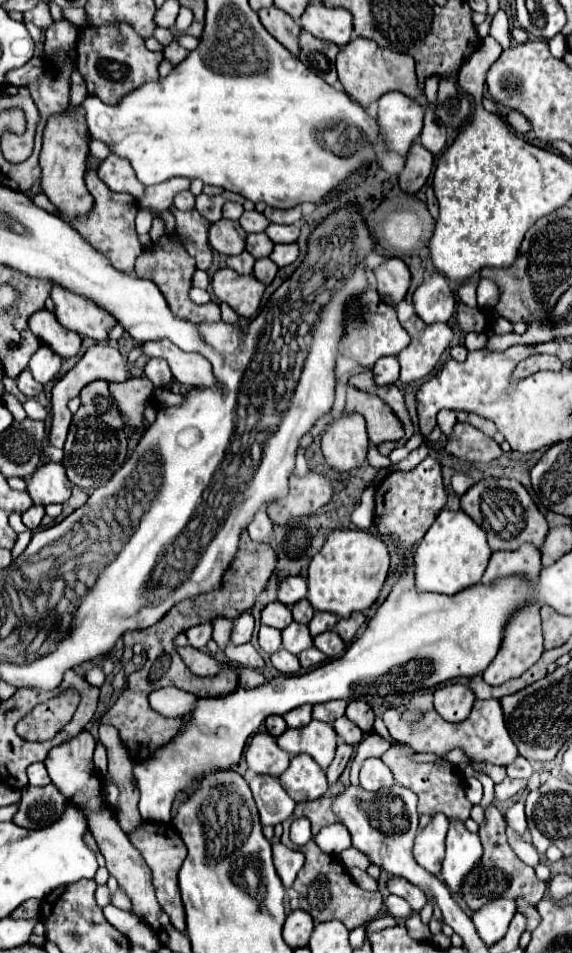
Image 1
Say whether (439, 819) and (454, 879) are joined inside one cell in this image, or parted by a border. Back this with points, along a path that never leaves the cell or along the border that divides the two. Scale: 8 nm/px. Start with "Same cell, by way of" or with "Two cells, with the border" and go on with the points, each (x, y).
Two cells, with the border (440, 876), (442, 862), (445, 858), (445, 839), (449, 828), (449, 821)

